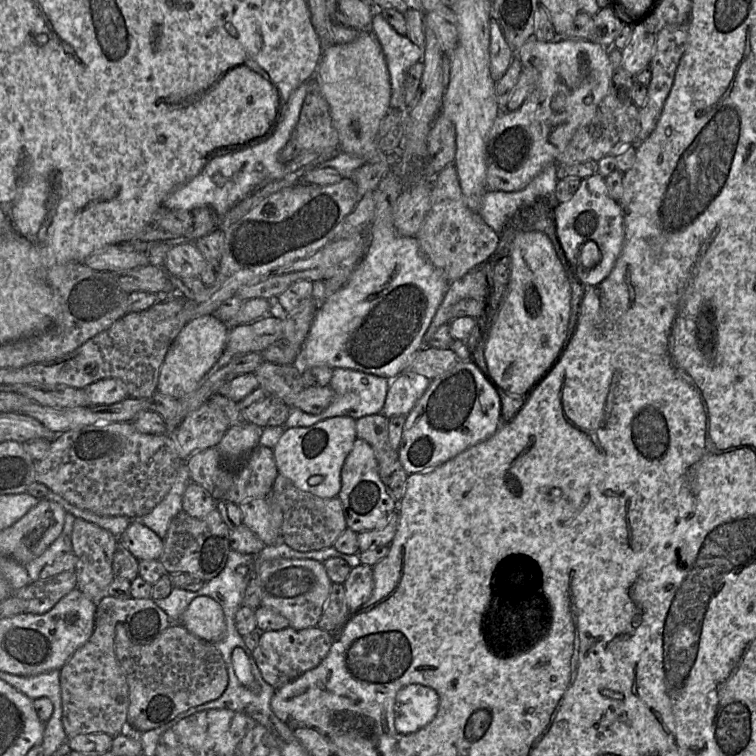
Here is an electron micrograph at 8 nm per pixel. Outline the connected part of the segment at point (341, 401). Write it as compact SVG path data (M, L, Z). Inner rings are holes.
M334 368L330 387L334 391L334 399L322 412L309 414L296 408L291 408L288 418L284 424L286 428L308 427L327 418L348 416L358 419L363 416L378 414L382 412L390 379L379 377L352 369Z

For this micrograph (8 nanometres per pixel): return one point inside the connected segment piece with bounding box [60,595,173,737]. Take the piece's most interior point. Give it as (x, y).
(94, 691)

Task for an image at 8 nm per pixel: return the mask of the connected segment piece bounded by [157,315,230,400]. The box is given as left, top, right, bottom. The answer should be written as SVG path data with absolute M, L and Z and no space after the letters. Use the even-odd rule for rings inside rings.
M213 315L201 316L183 326L162 364L157 391L181 400L195 391L224 351L228 325Z

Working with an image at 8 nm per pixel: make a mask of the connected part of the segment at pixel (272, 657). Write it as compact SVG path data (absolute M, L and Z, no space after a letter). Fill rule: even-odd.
M289 626L282 630L265 631L262 632L257 647L252 651L253 658L264 681L279 688L317 667L329 653L335 635L317 626L306 629Z

